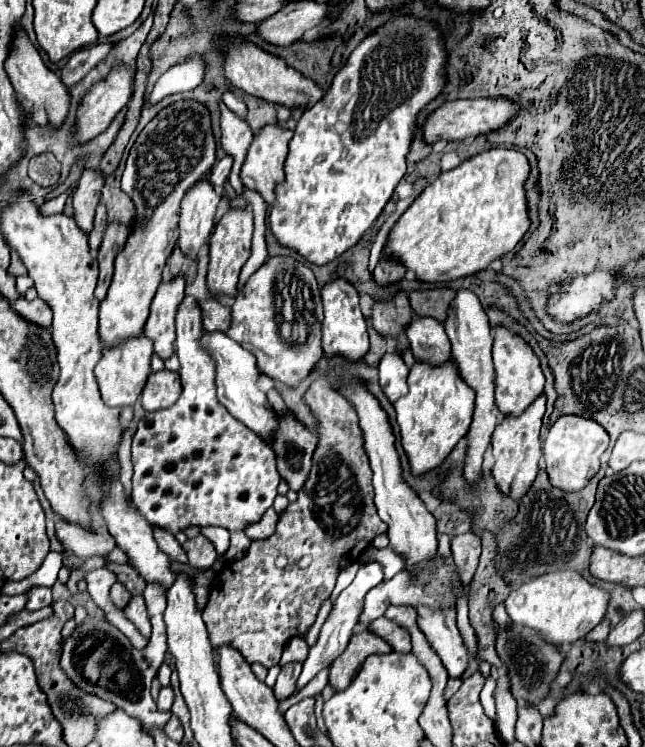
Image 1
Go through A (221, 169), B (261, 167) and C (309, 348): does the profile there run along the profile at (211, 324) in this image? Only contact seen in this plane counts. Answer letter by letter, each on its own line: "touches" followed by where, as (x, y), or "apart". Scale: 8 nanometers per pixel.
A: apart
B: apart
C: touches (230, 320)

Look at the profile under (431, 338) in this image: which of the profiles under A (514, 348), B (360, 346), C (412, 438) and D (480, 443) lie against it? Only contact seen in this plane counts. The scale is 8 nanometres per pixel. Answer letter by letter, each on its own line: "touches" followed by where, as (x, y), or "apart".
A: apart
B: apart
C: touches (433, 363)
D: touches (448, 339)

